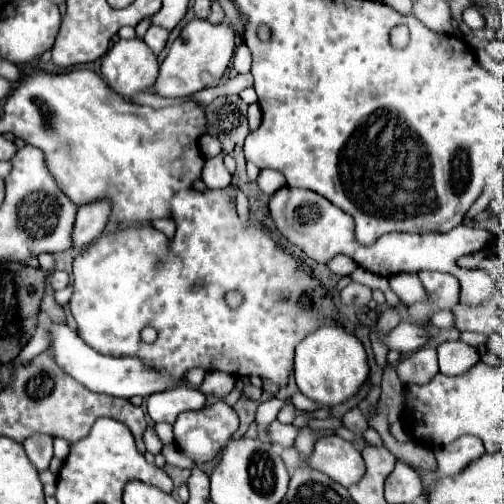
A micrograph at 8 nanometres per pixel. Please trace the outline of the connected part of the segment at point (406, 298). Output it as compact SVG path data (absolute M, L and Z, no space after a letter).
M396 274L390 278L390 288L400 296L406 306L428 300L428 292L420 284L416 274Z

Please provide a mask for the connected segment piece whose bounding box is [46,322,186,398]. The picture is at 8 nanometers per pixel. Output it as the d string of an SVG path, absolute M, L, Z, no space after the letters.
M52 322L46 330L50 334L50 348L48 348L48 352L52 354L56 364L68 376L72 376L76 382L84 384L92 392L120 396L120 398L132 398L132 396L146 396L146 394L150 396L154 392L164 392L164 390L172 390L176 386L184 386L186 384L186 380L178 380L178 382L168 380L164 374L160 374L160 370L156 370L154 366L148 366L146 362L142 362L136 356L114 358L114 356L104 356L104 354L96 352L68 324Z

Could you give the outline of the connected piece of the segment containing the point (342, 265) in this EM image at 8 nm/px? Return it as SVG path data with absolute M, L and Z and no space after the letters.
M338 254L338 256L334 256L334 258L328 262L328 268L330 268L334 274L338 274L338 276L348 276L348 274L352 274L352 272L356 270L356 262L352 262L352 258L348 258L348 256Z

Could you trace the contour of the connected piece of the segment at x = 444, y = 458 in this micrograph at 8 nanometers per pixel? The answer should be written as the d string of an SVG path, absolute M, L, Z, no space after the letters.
M462 436L448 446L436 446L434 456L438 462L440 476L456 476L472 460L478 460L484 454L484 444L476 436Z

